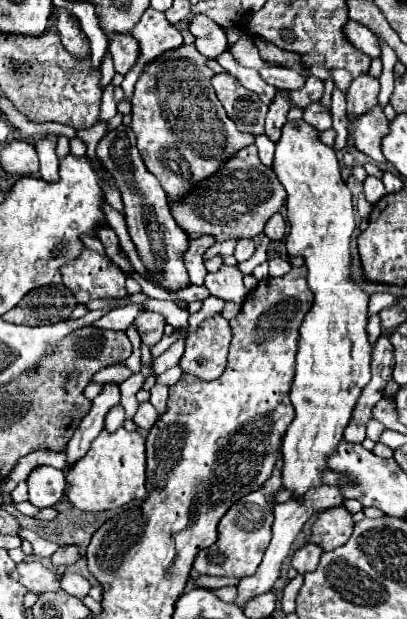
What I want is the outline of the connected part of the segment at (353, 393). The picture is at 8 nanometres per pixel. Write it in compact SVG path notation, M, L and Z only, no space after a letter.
M304 120L286 122L282 136L276 142L276 154L272 168L286 188L288 200L288 222L290 230L286 234L286 248L290 256L304 256L308 268L308 286L314 294L314 304L306 314L300 326L300 348L296 354L296 376L290 390L290 400L296 408L296 416L288 426L282 438L282 486L292 492L294 500L300 500L310 488L322 486L322 472L330 454L338 450L338 444L344 438L344 428L348 426L354 406L362 394L362 388L370 382L370 360L372 348L366 334L366 312L368 312L368 294L354 286L348 278L350 274L350 236L354 232L354 202L348 186L340 174L340 162L336 152L320 142L318 130L310 128Z

